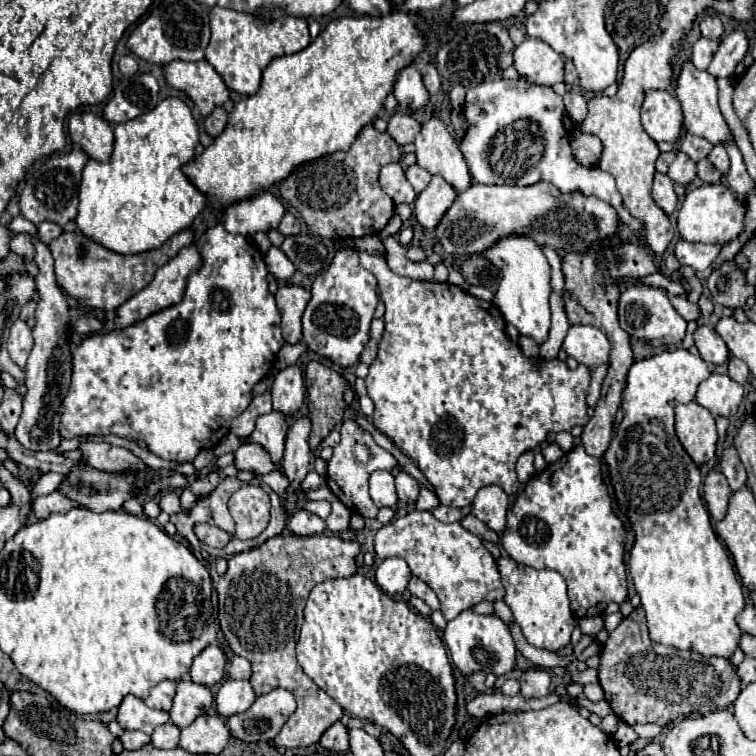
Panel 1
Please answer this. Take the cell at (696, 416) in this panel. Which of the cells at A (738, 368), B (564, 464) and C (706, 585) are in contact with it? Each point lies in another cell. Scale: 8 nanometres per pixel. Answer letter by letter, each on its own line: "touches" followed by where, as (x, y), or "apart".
A: apart
B: apart
C: touches (678, 437)

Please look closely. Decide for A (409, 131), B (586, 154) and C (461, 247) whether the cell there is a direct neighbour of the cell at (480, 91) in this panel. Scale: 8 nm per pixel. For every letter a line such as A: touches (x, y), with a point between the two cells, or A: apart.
A: apart
B: touches (574, 158)
C: touches (558, 191)

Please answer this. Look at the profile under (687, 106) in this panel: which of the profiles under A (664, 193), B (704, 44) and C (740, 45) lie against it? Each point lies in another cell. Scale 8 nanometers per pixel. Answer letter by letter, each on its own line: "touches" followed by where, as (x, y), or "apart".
A: apart
B: touches (695, 65)
C: touches (710, 74)

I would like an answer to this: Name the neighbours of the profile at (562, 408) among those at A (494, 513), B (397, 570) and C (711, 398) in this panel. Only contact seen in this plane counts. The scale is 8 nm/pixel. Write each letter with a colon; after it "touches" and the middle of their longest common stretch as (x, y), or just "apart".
A: touches (489, 485)
B: apart
C: apart

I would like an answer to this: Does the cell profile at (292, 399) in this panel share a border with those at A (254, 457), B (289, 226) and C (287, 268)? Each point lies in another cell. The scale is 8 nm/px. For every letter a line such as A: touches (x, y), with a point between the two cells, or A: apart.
A: apart
B: apart
C: apart

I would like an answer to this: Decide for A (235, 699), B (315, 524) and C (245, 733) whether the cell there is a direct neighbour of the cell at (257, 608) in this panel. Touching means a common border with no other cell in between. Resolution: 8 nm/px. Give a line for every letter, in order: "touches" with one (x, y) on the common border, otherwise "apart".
A: touches (253, 688)
B: touches (307, 535)
C: touches (294, 710)

